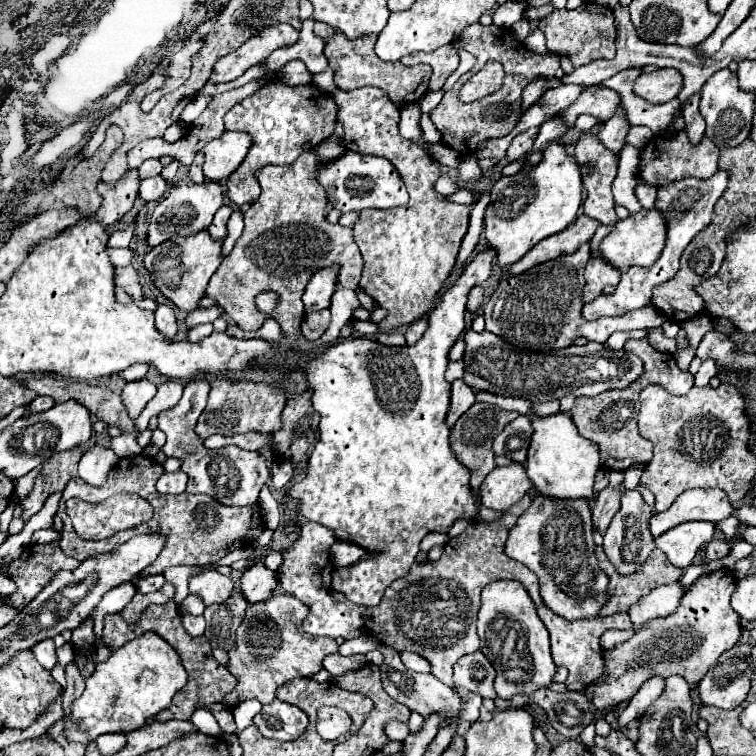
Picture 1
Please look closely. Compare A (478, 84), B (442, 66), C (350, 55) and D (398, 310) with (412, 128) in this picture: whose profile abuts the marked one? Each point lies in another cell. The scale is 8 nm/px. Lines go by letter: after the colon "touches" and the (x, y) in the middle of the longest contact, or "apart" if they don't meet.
A: apart
B: apart
C: touches (408, 103)
D: touches (399, 128)

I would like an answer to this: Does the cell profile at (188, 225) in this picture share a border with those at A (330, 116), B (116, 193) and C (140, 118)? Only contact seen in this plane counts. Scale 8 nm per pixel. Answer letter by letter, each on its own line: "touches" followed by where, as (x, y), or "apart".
A: touches (224, 193)
B: apart
C: apart

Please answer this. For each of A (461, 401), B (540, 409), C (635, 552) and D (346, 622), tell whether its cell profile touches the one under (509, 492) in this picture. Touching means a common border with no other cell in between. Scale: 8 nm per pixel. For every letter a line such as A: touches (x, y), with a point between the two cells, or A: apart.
A: apart
B: apart
C: apart
D: touches (516, 502)

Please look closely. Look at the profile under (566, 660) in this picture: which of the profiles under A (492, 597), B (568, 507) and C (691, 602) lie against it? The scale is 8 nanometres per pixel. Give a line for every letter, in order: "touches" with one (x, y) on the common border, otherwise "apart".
A: touches (549, 638)
B: touches (564, 617)
C: touches (603, 661)

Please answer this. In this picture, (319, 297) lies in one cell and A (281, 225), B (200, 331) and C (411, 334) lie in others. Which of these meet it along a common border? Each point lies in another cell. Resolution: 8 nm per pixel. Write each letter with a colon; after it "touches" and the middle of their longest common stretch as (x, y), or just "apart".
A: touches (308, 283)
B: apart
C: apart

